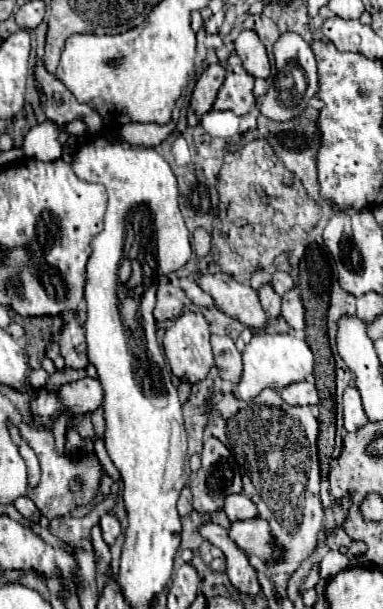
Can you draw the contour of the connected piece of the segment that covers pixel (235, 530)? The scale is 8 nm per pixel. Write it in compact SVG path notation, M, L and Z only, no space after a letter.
M252 518L252 520L236 520L230 524L228 528L228 536L236 542L236 546L246 552L250 564L255 570L259 570L263 573L263 564L268 564L268 558L280 558L280 548L272 542L272 536L270 536L270 530L268 530L268 522L260 520L260 518Z

